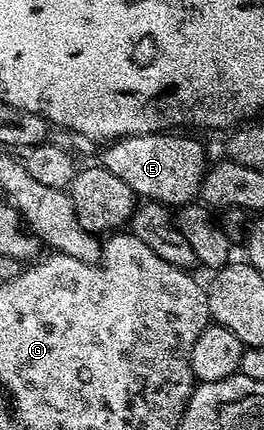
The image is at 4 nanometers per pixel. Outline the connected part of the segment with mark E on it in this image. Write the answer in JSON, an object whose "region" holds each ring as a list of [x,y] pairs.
{"region":[[[174,131],[145,133],[135,137],[119,137],[111,141],[100,158],[103,169],[112,171],[116,179],[124,179],[139,198],[158,201],[162,205],[181,207],[191,204],[202,192],[202,180],[208,168],[206,149],[190,137]]]}

